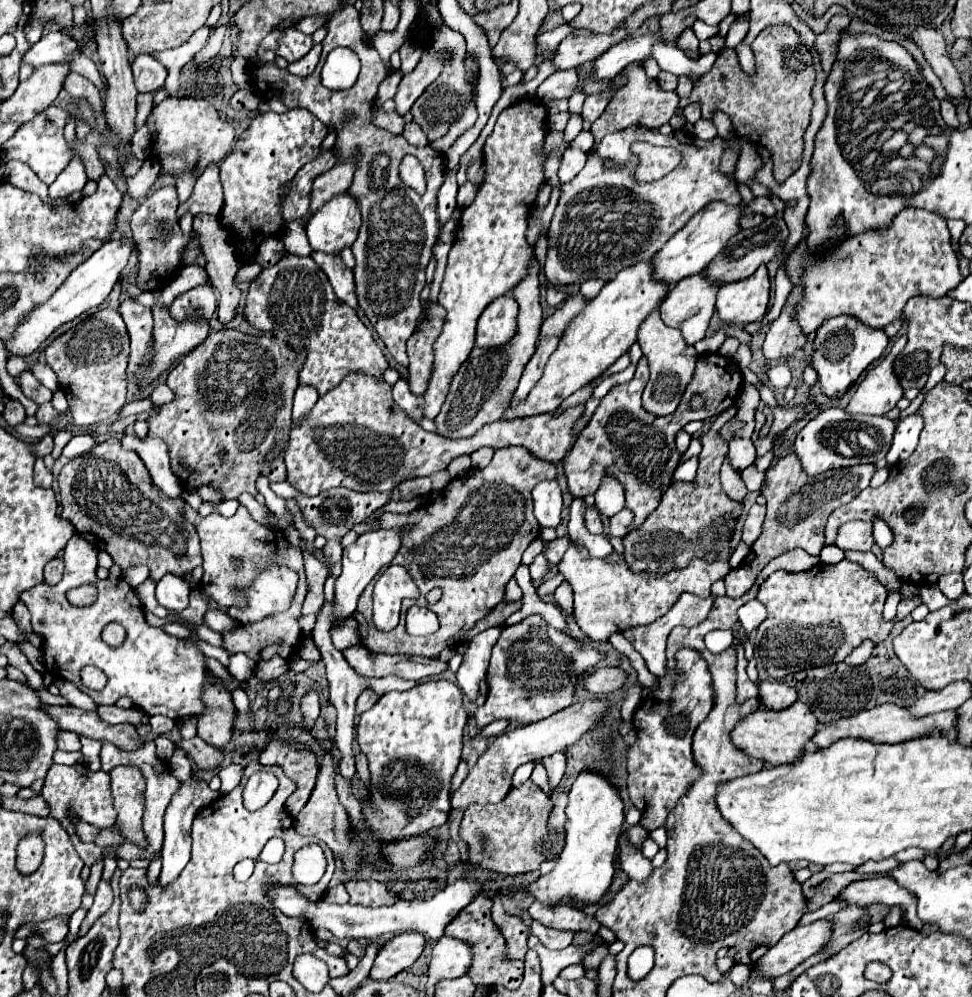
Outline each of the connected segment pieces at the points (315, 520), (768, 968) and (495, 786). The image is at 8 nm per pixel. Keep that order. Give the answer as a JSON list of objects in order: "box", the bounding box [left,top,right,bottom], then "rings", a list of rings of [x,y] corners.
[{"box":[294,488,392,566],"rings":[[[332,488],[324,494],[318,494],[314,498],[308,496],[296,496],[294,498],[296,504],[300,506],[302,518],[308,526],[312,526],[316,530],[316,534],[326,536],[328,544],[324,548],[324,560],[326,566],[330,562],[340,562],[342,560],[342,546],[340,546],[340,538],[352,530],[352,526],[360,524],[366,516],[378,512],[382,506],[386,506],[392,500],[392,492],[390,494],[362,494],[362,492],[354,492],[354,490],[346,490],[346,488]]]},{"box":[748,920,832,980],"rings":[[[818,920],[808,926],[798,926],[784,934],[776,946],[772,946],[754,966],[752,974],[748,978],[754,980],[758,976],[764,978],[778,978],[782,974],[788,974],[792,968],[796,968],[800,962],[810,958],[812,954],[820,952],[822,946],[830,940],[832,934],[832,922],[830,920]]]},{"box":[452,700,606,808],"rings":[[[588,700],[578,702],[574,706],[568,706],[566,710],[540,720],[532,722],[528,726],[518,726],[512,730],[506,730],[504,734],[496,736],[494,742],[488,746],[488,750],[478,758],[478,762],[470,768],[468,778],[462,782],[462,786],[452,794],[452,806],[454,808],[468,808],[470,804],[490,804],[500,802],[512,788],[512,774],[518,766],[542,760],[546,756],[552,756],[556,752],[564,752],[568,746],[572,746],[584,732],[592,730],[600,722],[604,722],[606,712],[606,700]]]}]

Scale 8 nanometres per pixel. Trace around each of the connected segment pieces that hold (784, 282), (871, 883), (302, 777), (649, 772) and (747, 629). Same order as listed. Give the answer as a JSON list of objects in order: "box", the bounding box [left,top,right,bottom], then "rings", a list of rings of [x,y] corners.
[{"box":[766,268,790,324],"rings":[[[778,268],[778,274],[776,274],[776,278],[774,278],[774,286],[776,286],[776,292],[774,292],[774,304],[772,304],[772,308],[770,308],[770,312],[768,312],[768,316],[766,316],[766,324],[768,322],[774,322],[778,316],[780,316],[780,312],[782,312],[782,308],[784,308],[784,304],[786,304],[786,298],[788,298],[788,294],[790,294],[790,280],[786,278],[786,272],[782,270],[782,268]]]},{"box":[838,876,924,930],"rings":[[[876,876],[876,878],[852,882],[838,894],[838,900],[842,904],[858,904],[858,906],[868,906],[874,902],[886,906],[900,906],[906,914],[910,928],[920,930],[924,926],[924,922],[920,922],[916,914],[916,894],[904,890],[904,886],[900,886],[890,876]]]},{"box":[260,740,318,816],"rings":[[[274,740],[260,754],[260,762],[282,766],[286,776],[296,782],[298,790],[286,802],[288,814],[296,816],[306,806],[306,802],[316,786],[316,776],[318,776],[316,752],[312,748],[306,748],[302,742]]]},{"box":[626,648,714,832],"rings":[[[680,648],[674,658],[676,682],[670,700],[656,702],[654,698],[644,698],[638,704],[632,716],[636,742],[626,750],[630,800],[640,810],[640,826],[648,832],[664,826],[666,816],[676,808],[680,796],[700,776],[700,768],[692,760],[690,744],[696,726],[710,714],[714,704],[712,676],[704,656],[692,648]]]},{"box":[738,600,768,638],"rings":[[[750,600],[748,604],[744,604],[738,610],[738,616],[740,616],[740,624],[744,626],[744,638],[746,638],[746,636],[750,636],[752,630],[756,630],[756,626],[760,626],[760,622],[764,622],[764,618],[768,618],[768,612],[766,612],[764,604]]]}]

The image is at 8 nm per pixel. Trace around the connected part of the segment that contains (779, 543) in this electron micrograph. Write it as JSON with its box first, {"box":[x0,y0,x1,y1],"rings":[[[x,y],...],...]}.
{"box":[726,456,874,598],"rings":[[[792,456],[780,458],[774,466],[766,470],[768,484],[762,490],[762,496],[766,498],[766,518],[762,526],[762,534],[752,544],[750,554],[742,560],[738,568],[734,568],[730,574],[726,574],[726,596],[738,598],[746,594],[760,570],[776,556],[802,548],[812,556],[818,556],[824,544],[824,524],[832,510],[836,510],[842,504],[848,504],[860,490],[868,488],[870,480],[874,476],[872,464],[860,464],[852,468],[840,468],[840,470],[828,470],[824,474],[804,474],[800,460]]]}

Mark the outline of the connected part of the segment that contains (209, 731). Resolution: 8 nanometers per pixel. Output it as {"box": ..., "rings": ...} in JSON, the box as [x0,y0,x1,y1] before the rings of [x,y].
{"box":[198,678,236,748],"rings":[[[210,678],[208,686],[204,686],[202,702],[208,706],[208,712],[198,718],[198,736],[214,748],[224,748],[232,738],[236,716],[232,696],[220,686],[220,682],[216,682],[216,678]]]}

